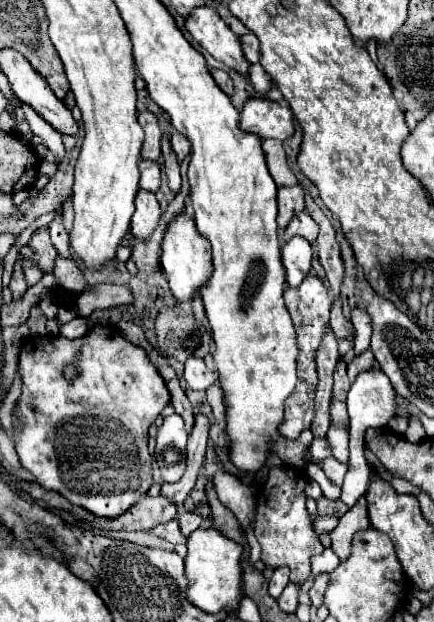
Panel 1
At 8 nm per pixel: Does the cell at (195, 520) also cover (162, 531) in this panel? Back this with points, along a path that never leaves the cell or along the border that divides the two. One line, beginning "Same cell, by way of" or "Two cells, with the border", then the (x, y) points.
Two cells, with the border (176, 518), (178, 520), (182, 533), (187, 538)

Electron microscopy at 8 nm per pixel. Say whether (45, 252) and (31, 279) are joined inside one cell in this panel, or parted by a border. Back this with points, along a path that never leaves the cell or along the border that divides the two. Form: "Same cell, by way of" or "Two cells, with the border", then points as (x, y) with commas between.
Two cells, with the border (30, 258), (46, 273)

